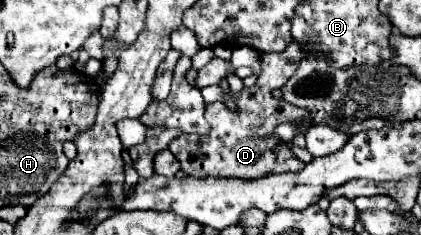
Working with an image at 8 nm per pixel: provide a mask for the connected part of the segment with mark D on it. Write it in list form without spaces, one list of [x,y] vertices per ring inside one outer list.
[[[292,41],[280,53],[264,53],[262,73],[258,75],[258,81],[252,87],[244,87],[240,97],[236,99],[238,111],[230,111],[228,107],[224,107],[222,99],[218,99],[220,105],[218,101],[208,105],[206,107],[208,123],[212,127],[210,135],[200,137],[200,135],[182,133],[172,141],[172,145],[168,145],[168,149],[178,157],[182,171],[192,177],[210,175],[210,177],[252,179],[252,177],[262,177],[264,173],[286,173],[286,171],[304,169],[304,163],[300,163],[294,157],[290,147],[274,135],[274,127],[290,119],[306,119],[308,113],[304,113],[304,109],[296,109],[294,105],[288,105],[286,101],[280,101],[270,95],[272,89],[278,89],[280,85],[284,85],[284,81],[288,81],[288,77],[296,71],[300,57],[302,57],[302,51],[296,41]]]

